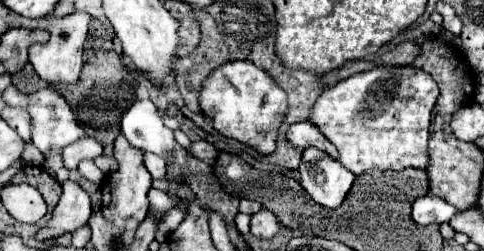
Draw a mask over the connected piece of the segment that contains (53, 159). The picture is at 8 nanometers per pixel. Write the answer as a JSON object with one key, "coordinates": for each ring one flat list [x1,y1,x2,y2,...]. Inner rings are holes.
{"coordinates":[[58,150,58,152,54,152,54,154,50,154,50,156,46,156,44,166,46,166,48,174,56,176,56,180,58,180,58,182,68,180,68,176,70,176,70,174,68,174,68,170,62,166,62,154,60,154,60,150]]}

